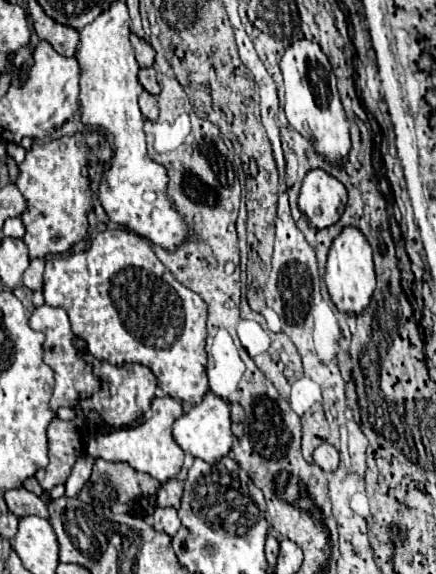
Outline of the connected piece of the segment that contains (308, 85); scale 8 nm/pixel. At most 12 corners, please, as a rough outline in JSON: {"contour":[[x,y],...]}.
{"contour":[[297,39],[283,51],[289,125],[339,165],[351,149],[327,55]]}

